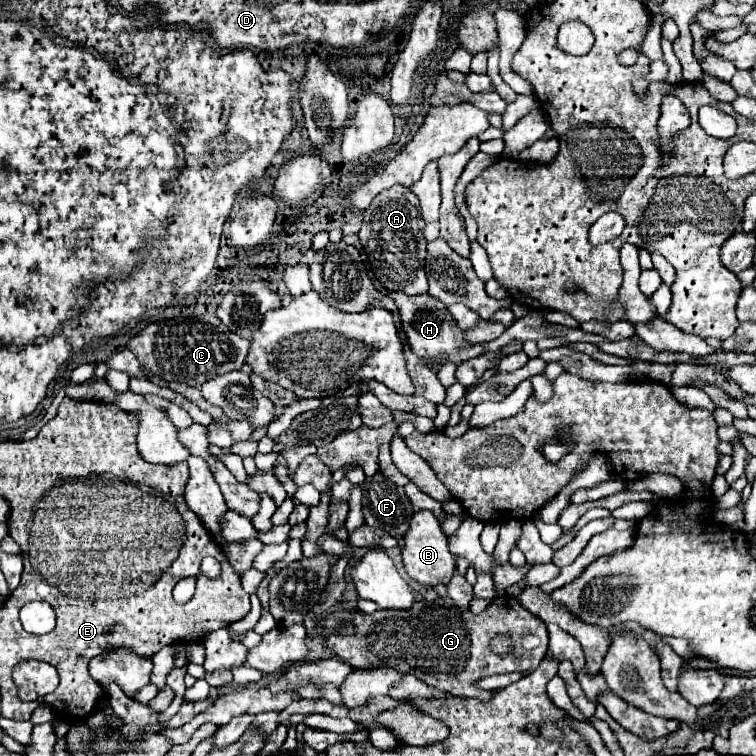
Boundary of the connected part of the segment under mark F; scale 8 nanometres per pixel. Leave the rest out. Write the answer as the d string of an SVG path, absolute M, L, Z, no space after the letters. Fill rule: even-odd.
M381 474L365 478L363 490L363 514L371 528L381 528L391 536L403 536L407 532L413 508L405 490L393 486L393 482Z

